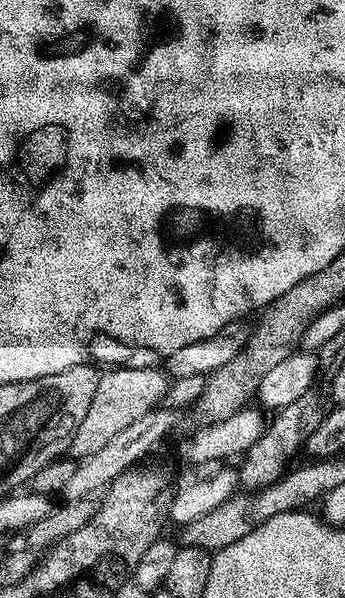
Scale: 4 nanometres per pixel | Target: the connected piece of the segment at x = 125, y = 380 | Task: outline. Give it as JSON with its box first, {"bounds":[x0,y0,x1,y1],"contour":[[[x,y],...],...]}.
{"bounds":[69,366,168,458],"contour":[[[115,366],[104,371],[97,382],[97,394],[93,394],[89,414],[81,418],[81,422],[69,437],[72,452],[70,455],[80,458],[103,449],[104,445],[108,445],[121,430],[128,428],[137,418],[160,407],[168,383],[164,369],[159,366],[145,368]]]}

